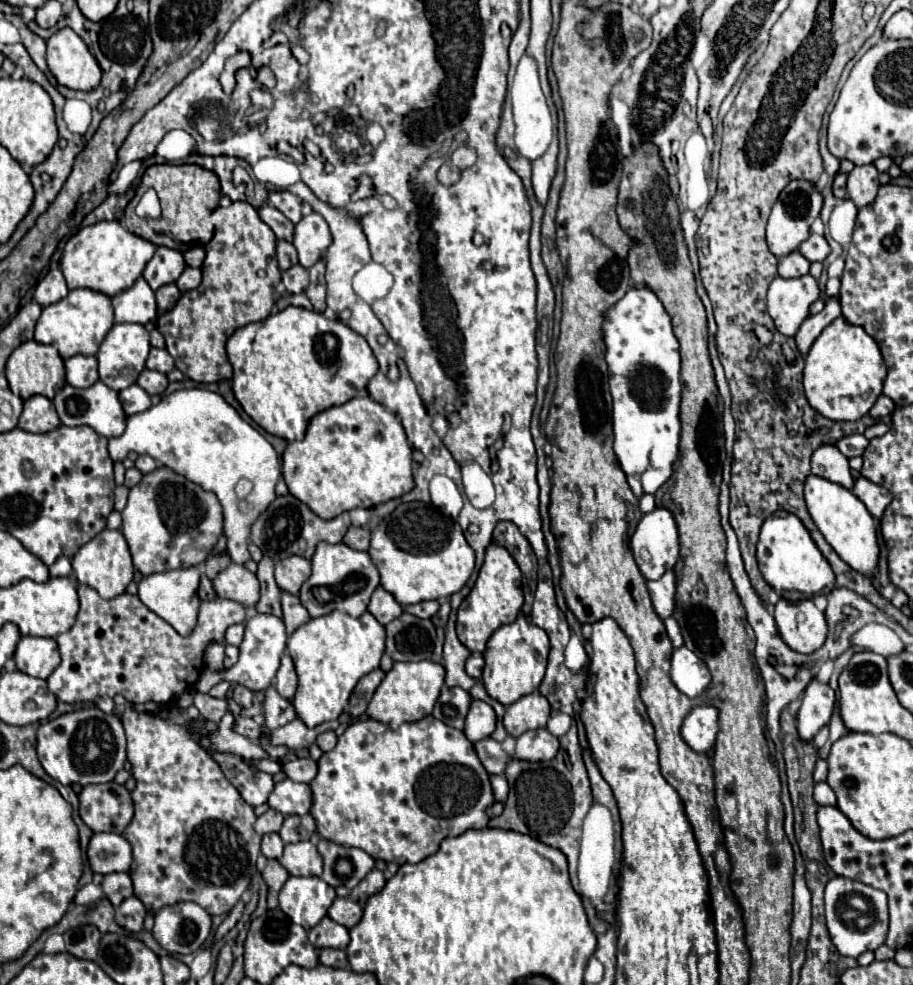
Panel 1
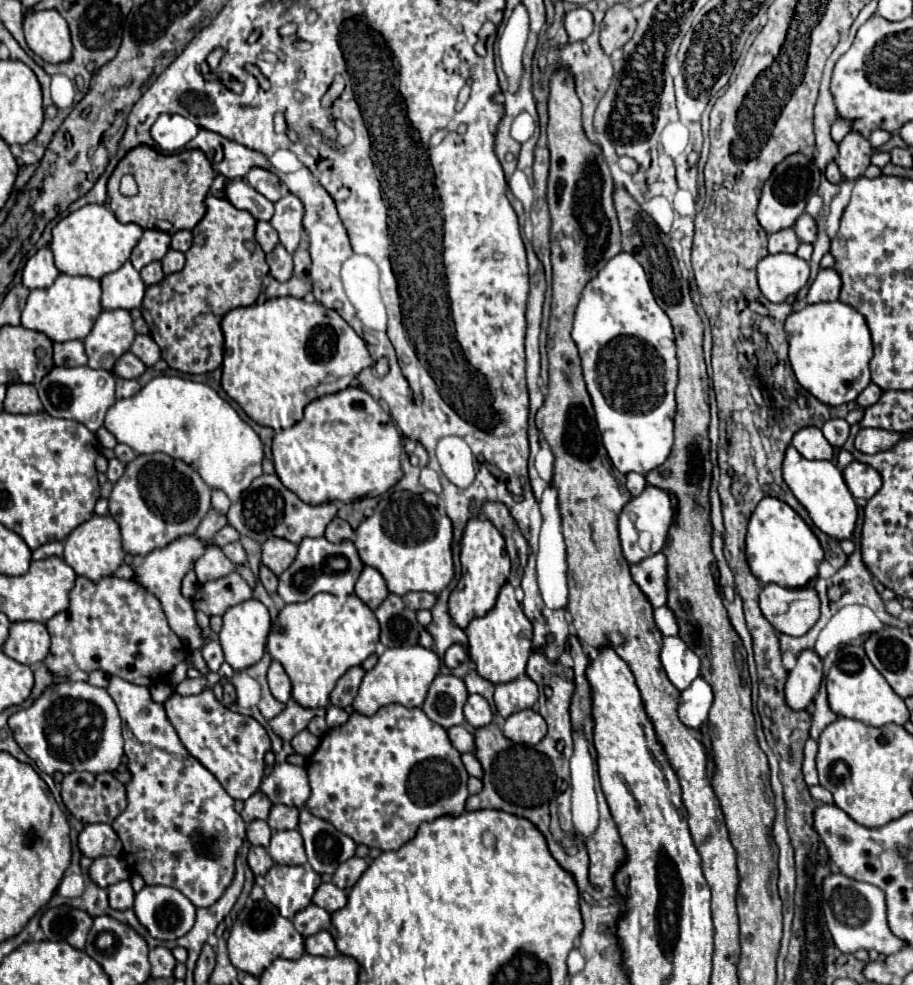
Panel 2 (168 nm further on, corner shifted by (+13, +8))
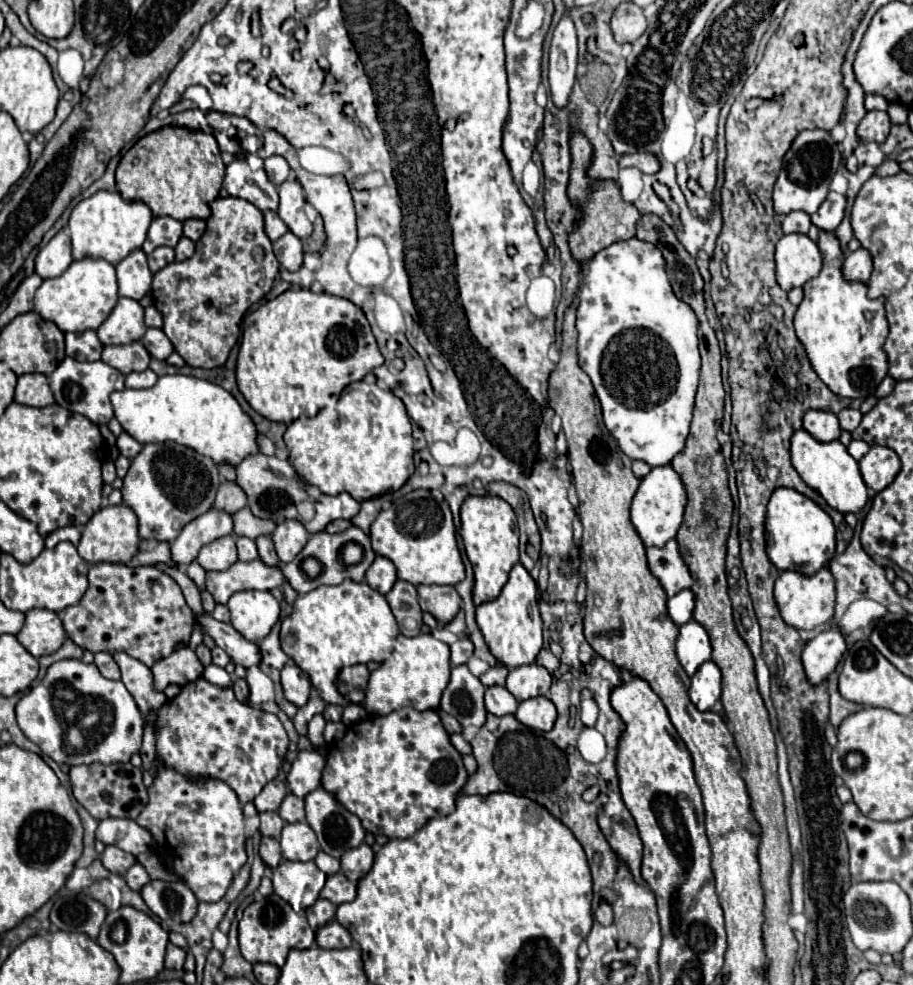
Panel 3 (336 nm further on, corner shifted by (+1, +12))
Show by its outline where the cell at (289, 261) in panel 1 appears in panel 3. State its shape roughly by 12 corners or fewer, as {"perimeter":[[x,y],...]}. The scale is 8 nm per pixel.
{"perimeter":[[266,211],[266,235],[270,241],[288,231],[276,211]]}

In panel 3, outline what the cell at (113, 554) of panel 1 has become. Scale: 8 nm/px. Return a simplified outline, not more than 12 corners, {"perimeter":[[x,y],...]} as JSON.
{"perimeter":[[128,505],[102,507],[78,553],[88,563],[130,563],[138,519]]}

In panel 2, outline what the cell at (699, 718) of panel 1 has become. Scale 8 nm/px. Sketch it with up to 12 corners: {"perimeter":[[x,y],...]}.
{"perimeter":[[696,677],[680,693],[680,721],[698,729],[708,719],[712,689]]}

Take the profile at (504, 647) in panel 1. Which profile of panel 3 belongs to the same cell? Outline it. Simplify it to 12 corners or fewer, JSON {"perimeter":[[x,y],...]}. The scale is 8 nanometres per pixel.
{"perimeter":[[518,563],[498,599],[476,607],[506,667],[542,649],[538,587]]}

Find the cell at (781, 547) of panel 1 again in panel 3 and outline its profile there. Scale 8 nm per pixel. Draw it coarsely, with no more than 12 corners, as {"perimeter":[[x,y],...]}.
{"perimeter":[[778,487],[766,553],[778,571],[814,573],[836,549],[832,519]]}

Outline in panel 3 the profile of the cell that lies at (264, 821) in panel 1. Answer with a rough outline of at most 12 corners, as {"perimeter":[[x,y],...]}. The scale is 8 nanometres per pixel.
{"perimeter":[[280,779],[264,785],[254,799],[258,813],[278,811],[288,795]]}

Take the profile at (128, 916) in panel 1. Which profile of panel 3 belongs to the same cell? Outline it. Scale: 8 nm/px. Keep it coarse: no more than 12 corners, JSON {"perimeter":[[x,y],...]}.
{"perimeter":[[132,865],[124,879],[132,891],[150,881],[142,865]]}

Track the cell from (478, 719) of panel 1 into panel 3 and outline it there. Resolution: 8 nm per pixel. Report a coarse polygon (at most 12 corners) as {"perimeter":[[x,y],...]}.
{"perimeter":[[488,687],[486,711],[496,717],[518,707],[506,687]]}

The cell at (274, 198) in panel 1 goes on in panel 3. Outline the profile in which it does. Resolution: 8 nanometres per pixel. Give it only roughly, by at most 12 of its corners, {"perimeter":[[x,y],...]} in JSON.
{"perimeter":[[278,155],[264,159],[264,171],[274,185],[290,177],[286,159]]}

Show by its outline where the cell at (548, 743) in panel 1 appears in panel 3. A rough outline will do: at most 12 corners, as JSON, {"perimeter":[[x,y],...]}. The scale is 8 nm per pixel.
{"perimeter":[[546,697],[522,701],[514,717],[530,729],[550,731],[556,707]]}

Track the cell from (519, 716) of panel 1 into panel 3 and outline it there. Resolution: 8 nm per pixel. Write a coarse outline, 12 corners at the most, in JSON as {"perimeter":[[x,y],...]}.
{"perimeter":[[536,663],[510,669],[506,689],[518,703],[546,695],[550,673]]}

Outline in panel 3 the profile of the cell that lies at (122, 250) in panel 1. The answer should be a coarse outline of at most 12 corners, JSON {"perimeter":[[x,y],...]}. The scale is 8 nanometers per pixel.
{"perimeter":[[118,191],[80,201],[68,219],[72,257],[118,265],[152,223]]}

